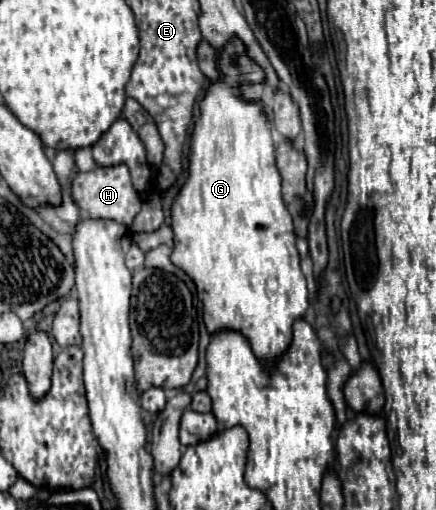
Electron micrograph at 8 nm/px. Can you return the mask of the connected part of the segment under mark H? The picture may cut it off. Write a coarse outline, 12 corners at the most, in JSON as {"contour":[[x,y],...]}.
{"contour":[[125,164],[79,172],[73,202],[87,218],[131,226],[141,198]]}

